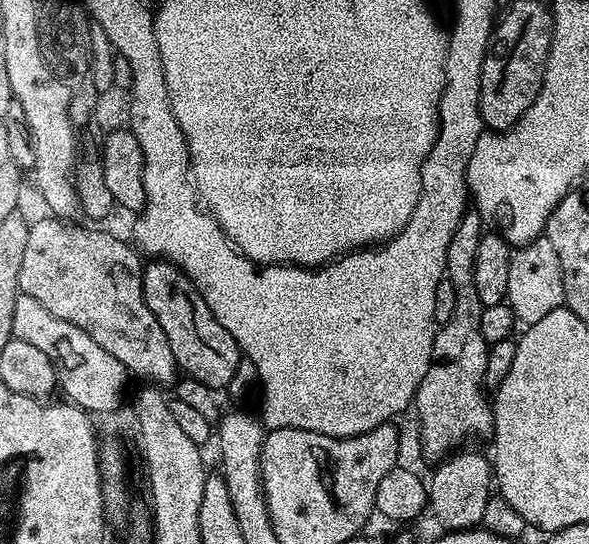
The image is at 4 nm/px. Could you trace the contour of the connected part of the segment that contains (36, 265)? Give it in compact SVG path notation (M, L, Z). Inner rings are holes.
M51 215L29 224L26 252L18 267L21 293L38 299L50 315L58 315L58 319L86 331L133 378L145 377L145 382L156 387L171 386L177 380L178 366L154 311L146 307L141 254L114 234L103 233L100 227L79 229L72 224L76 223Z

